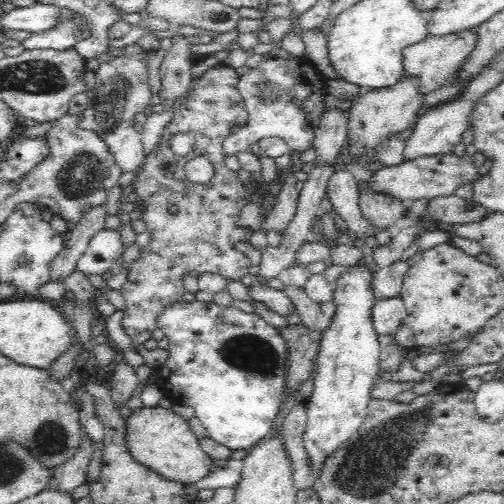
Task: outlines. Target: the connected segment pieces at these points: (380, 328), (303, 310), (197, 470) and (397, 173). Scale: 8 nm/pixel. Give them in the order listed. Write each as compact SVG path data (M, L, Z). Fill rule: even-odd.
M399 296L375 301L370 308L370 321L377 335L396 334L406 315L406 307Z
M286 286L285 292L297 306L304 327L312 332L318 331L321 334L330 328L333 319L326 317L322 313L319 304L310 301L303 289Z
M144 407L133 412L126 422L128 448L135 459L164 478L184 486L202 480L214 468L213 458L204 452L201 439L190 430L189 422L172 409Z
M451 153L438 157L419 157L408 159L397 166L382 166L372 176L360 180L361 188L367 188L369 192L393 196L404 202L432 199L434 196L446 196L455 193L456 188L463 181L475 181L478 168L472 162L472 158L464 157L464 162L457 160Z

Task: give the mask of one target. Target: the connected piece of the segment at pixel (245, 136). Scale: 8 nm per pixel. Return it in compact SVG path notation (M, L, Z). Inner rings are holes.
M308 52L286 58L269 57L257 66L238 76L240 81L240 99L248 112L247 123L242 127L233 126L232 136L224 141L226 155L238 155L250 151L250 146L264 138L277 137L285 141L290 153L303 153L314 146L317 130L322 119L332 110L326 104L326 96L330 96L325 77L316 69Z

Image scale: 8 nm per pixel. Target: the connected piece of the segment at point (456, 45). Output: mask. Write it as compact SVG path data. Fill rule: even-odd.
M474 30L462 31L443 37L427 37L412 46L406 47L402 54L402 78L412 77L420 81L418 93L421 97L434 92L436 88L444 86L456 72L460 62L468 56L476 44Z

